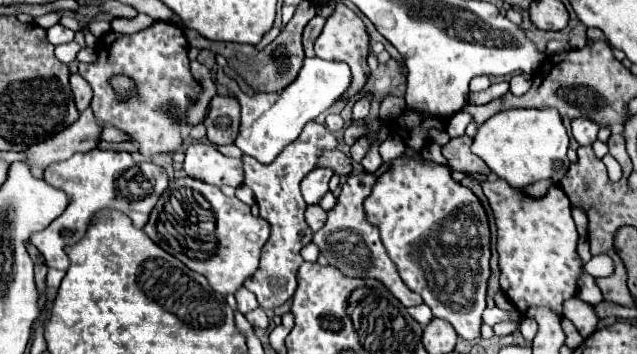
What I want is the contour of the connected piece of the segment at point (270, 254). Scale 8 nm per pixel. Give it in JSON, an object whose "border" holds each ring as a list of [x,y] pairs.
{"border":[[[310,121],[302,129],[300,137],[286,145],[284,151],[268,165],[258,163],[250,155],[242,155],[246,179],[244,183],[254,191],[256,203],[260,207],[260,217],[266,219],[272,225],[272,233],[268,243],[262,247],[260,253],[260,267],[258,271],[244,283],[248,291],[256,291],[258,303],[262,309],[276,309],[284,305],[298,287],[298,267],[304,263],[300,257],[300,249],[310,243],[312,231],[304,221],[304,209],[306,201],[300,195],[300,181],[306,173],[310,173],[316,167],[316,159],[322,149],[336,149],[336,135],[330,133],[324,125]]]}

